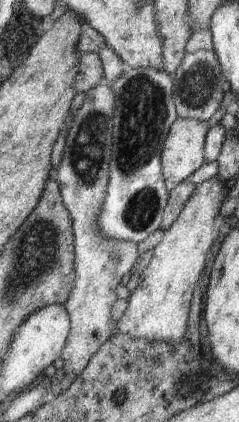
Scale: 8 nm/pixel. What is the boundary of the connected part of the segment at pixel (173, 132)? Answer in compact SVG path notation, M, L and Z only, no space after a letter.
M177 117L169 127L160 154L165 188L170 191L204 163L206 121Z

